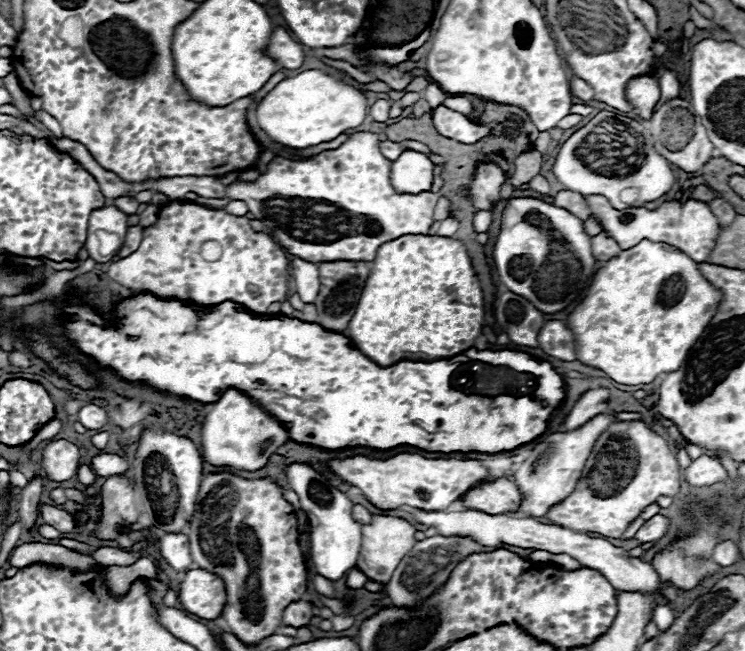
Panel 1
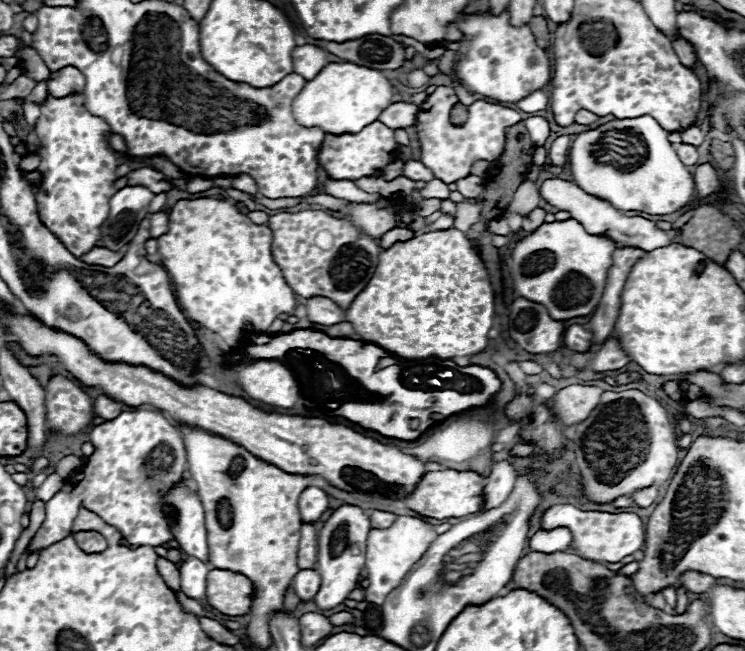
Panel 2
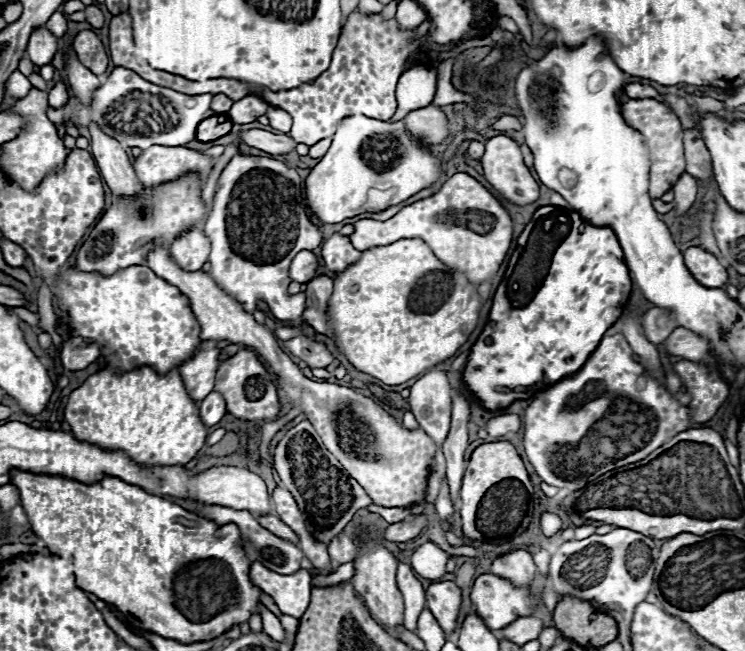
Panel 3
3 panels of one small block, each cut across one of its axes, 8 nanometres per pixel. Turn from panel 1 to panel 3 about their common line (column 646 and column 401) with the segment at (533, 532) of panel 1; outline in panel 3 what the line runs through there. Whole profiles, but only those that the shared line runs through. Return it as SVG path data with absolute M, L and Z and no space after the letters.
M408 564L398 566L398 588L404 596L404 626L408 630L416 630L416 620L426 606L426 598L420 580Z

